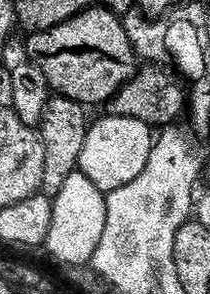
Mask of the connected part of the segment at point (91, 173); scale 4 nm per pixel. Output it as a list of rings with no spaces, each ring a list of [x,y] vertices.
[[[104,115],[101,121],[91,122],[86,135],[86,147],[82,147],[82,159],[79,172],[101,189],[105,195],[118,191],[118,187],[126,187],[126,183],[134,183],[138,175],[146,167],[146,159],[150,159],[150,151],[154,140],[153,126],[129,117],[113,117]]]

